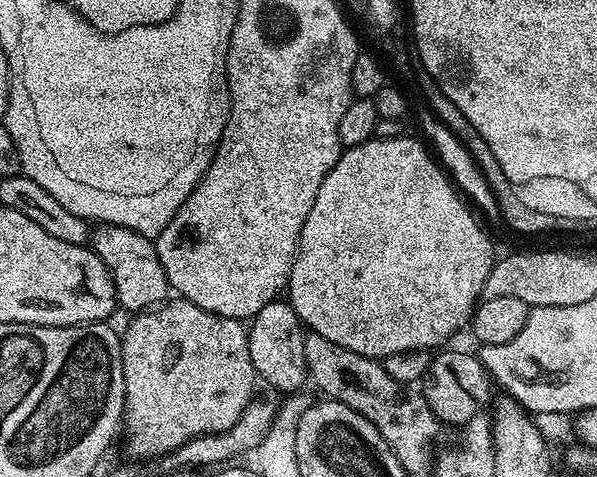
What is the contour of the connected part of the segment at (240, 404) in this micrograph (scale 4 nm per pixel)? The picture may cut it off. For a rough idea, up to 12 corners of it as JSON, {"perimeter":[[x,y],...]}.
{"perimeter":[[183,299],[122,333],[122,433],[159,459],[254,400],[245,326]]}

